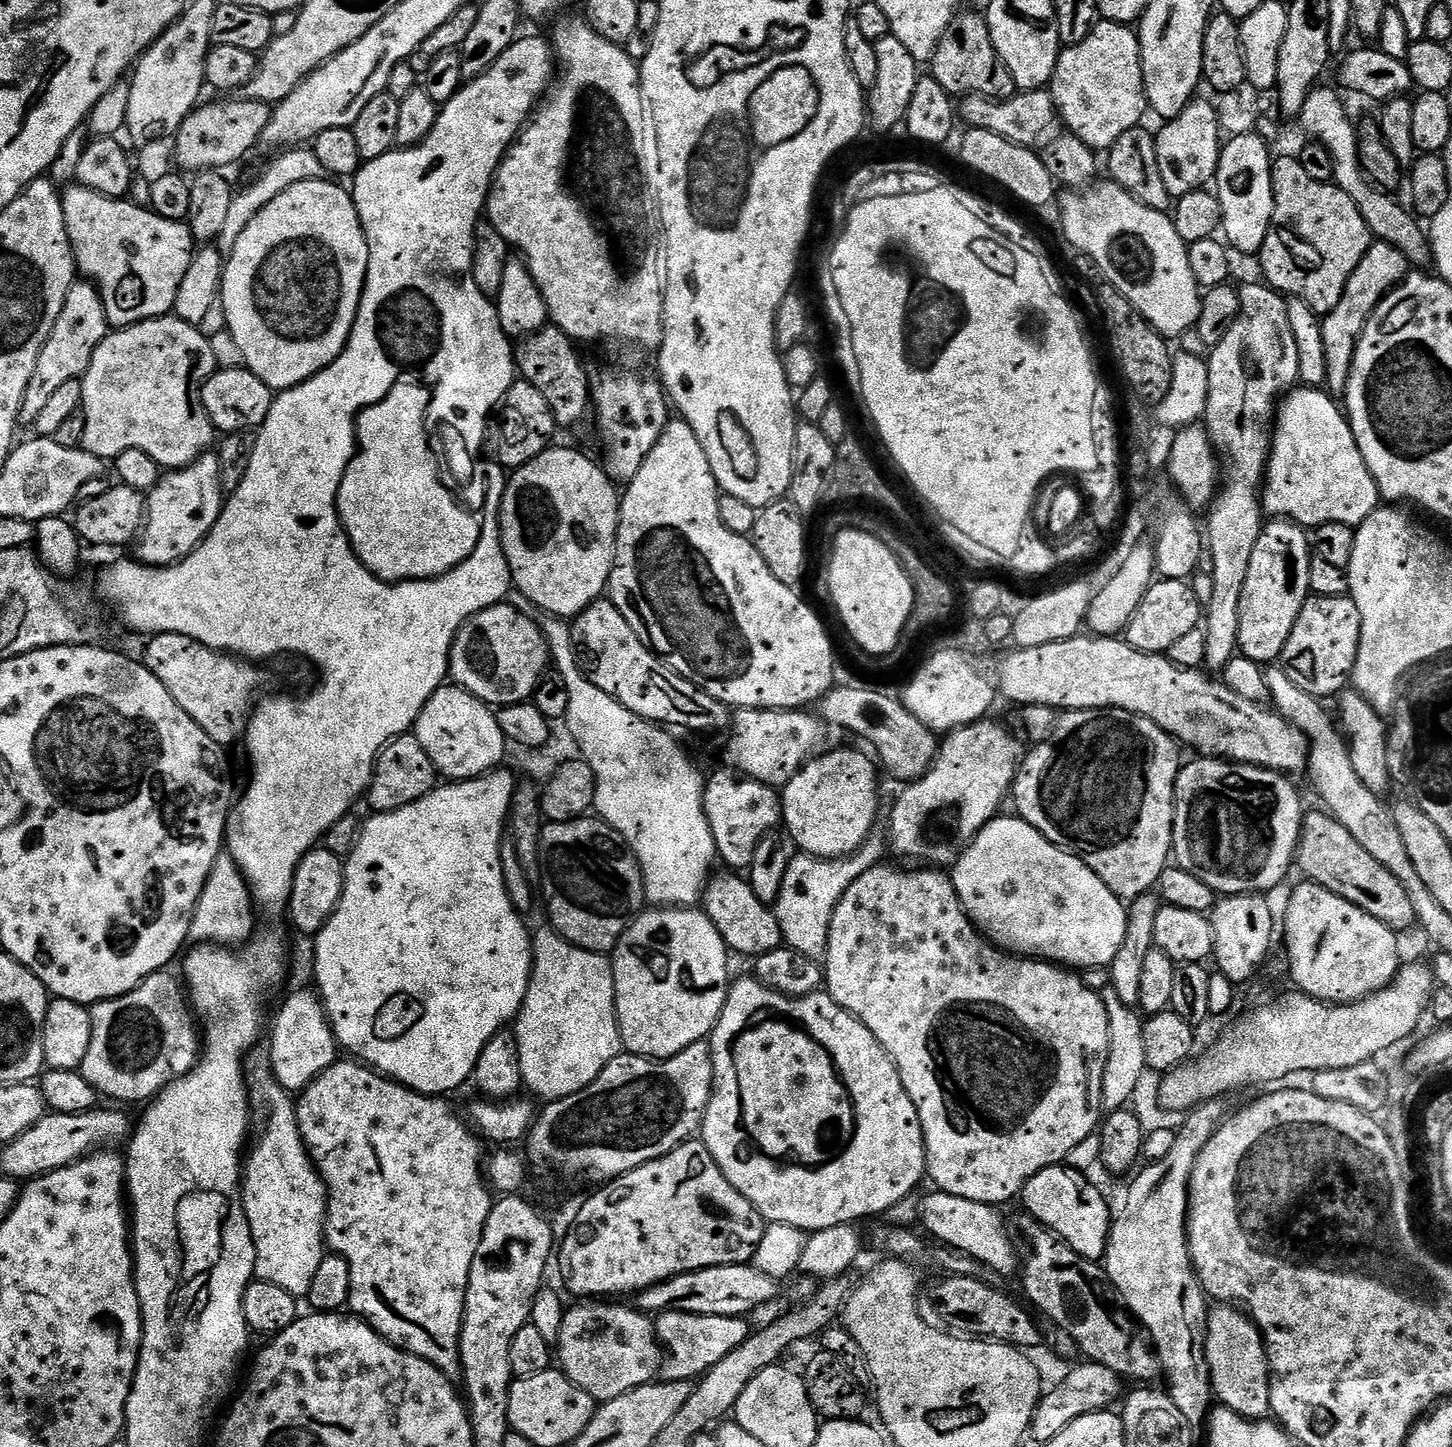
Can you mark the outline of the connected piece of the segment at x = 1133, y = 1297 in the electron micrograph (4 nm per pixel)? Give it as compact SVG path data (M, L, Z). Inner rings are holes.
M1209 1100L1207 1104L1201 1104L1199 1108L1187 1113L1183 1117L1184 1125L1175 1129L1176 1141L1170 1154L1166 1154L1166 1158L1161 1160L1151 1161L1147 1165L1148 1169L1129 1186L1128 1201L1112 1221L1112 1232L1108 1236L1102 1261L1107 1283L1124 1299L1125 1306L1140 1319L1139 1327L1150 1337L1158 1364L1160 1360L1165 1378L1172 1383L1172 1401L1189 1425L1205 1423L1204 1407L1213 1403L1214 1393L1204 1358L1204 1334L1210 1304L1200 1286L1196 1269L1192 1266L1192 1256L1188 1253L1188 1179L1192 1176L1198 1156L1202 1154L1202 1146L1210 1142L1210 1138L1226 1119L1226 1111L1224 1112L1222 1105L1220 1100Z

